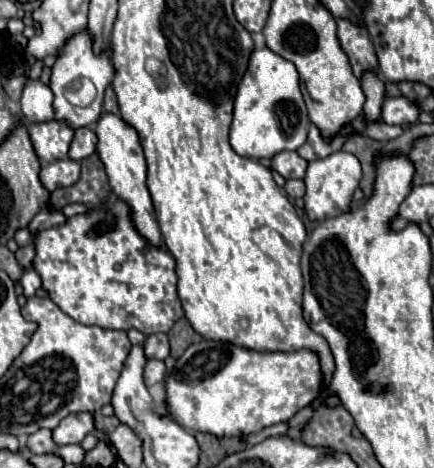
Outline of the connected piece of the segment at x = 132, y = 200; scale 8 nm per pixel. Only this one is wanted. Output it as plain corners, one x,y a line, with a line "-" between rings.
103,113
97,121
95,133
99,137
97,143
97,153
107,169
107,177
109,177
109,185
113,189
113,193
127,203
129,207
129,215
131,221
135,225
135,229
139,231
141,237
147,239
149,245
153,247
161,247
163,239
161,239
161,231
155,219
155,207
151,201
151,195
147,191
145,185
145,175
147,175
147,165
145,165
145,157
143,157
143,149
137,137
137,131
133,127
129,127
121,117
113,115
113,113

